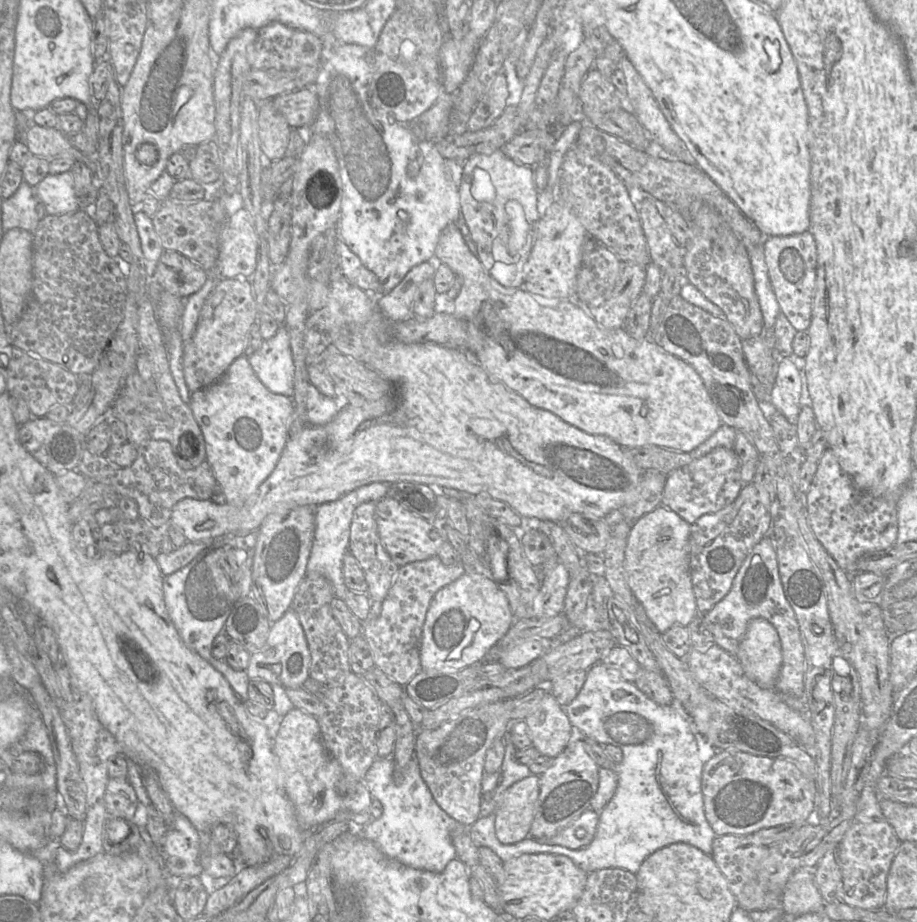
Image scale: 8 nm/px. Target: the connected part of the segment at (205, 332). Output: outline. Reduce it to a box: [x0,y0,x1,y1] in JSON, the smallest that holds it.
[183,276,258,393]

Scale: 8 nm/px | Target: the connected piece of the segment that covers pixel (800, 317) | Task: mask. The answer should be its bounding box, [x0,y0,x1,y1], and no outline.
[763,230,818,331]

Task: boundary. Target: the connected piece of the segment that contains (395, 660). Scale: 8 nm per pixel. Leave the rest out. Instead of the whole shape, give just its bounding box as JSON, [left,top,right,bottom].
[361,556,464,686]

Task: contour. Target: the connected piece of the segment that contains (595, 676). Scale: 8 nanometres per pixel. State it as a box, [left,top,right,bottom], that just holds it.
[541,662,716,874]

